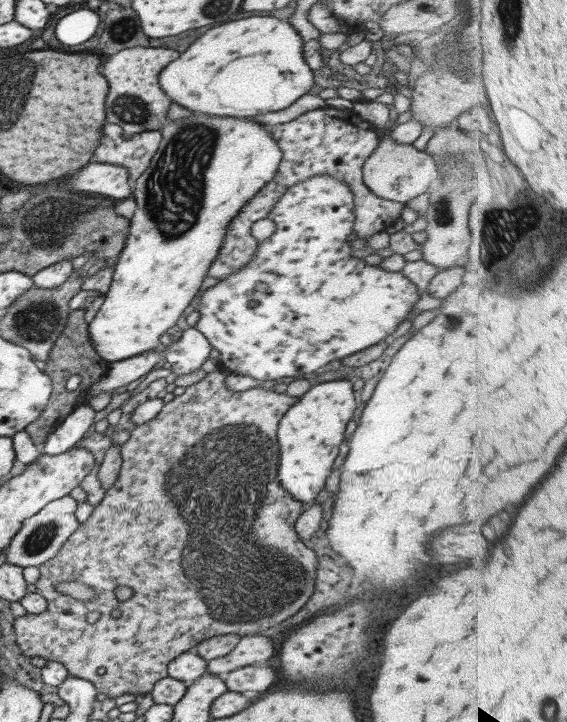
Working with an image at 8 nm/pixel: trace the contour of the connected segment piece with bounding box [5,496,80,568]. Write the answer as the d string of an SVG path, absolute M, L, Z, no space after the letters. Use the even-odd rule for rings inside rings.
M69 496L49 502L45 507L42 507L40 512L34 516L22 521L22 526L18 529L18 533L14 535L10 545L6 548L6 562L26 568L27 566L40 566L42 563L54 558L62 545L69 539L69 536L80 526L75 511L78 507L78 502Z

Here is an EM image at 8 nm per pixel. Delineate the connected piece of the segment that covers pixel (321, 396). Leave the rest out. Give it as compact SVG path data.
M334 380L312 383L310 390L296 402L278 426L280 442L280 464L278 480L296 500L305 506L315 504L315 498L324 488L332 466L338 458L338 448L344 442L344 430L350 422L356 402L354 402L353 380Z

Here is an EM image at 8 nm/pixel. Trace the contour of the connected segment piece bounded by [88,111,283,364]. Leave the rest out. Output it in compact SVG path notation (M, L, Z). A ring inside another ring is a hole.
M193 112L194 115L178 119L178 122L169 120L168 124L164 124L160 130L162 133L162 141L156 154L152 157L148 169L142 172L142 176L132 185L132 196L135 198L138 208L136 208L133 217L129 220L128 235L126 236L125 246L121 250L121 255L117 259L113 267L113 276L108 291L105 292L102 306L98 309L96 315L90 323L88 323L88 332L90 341L96 349L96 352L102 359L112 362L137 356L144 352L153 351L161 344L160 337L167 332L168 328L172 328L178 318L182 316L182 312L188 308L188 305L194 300L198 290L202 285L204 278L208 274L208 269L212 265L212 261L218 255L218 249L222 247L222 239L226 235L226 229L230 225L230 221L240 213L240 209L266 185L270 179L276 175L276 171L280 166L283 154L278 144L273 140L272 134L268 132L267 126L254 121L253 117L249 118L218 118L205 117L204 114Z

